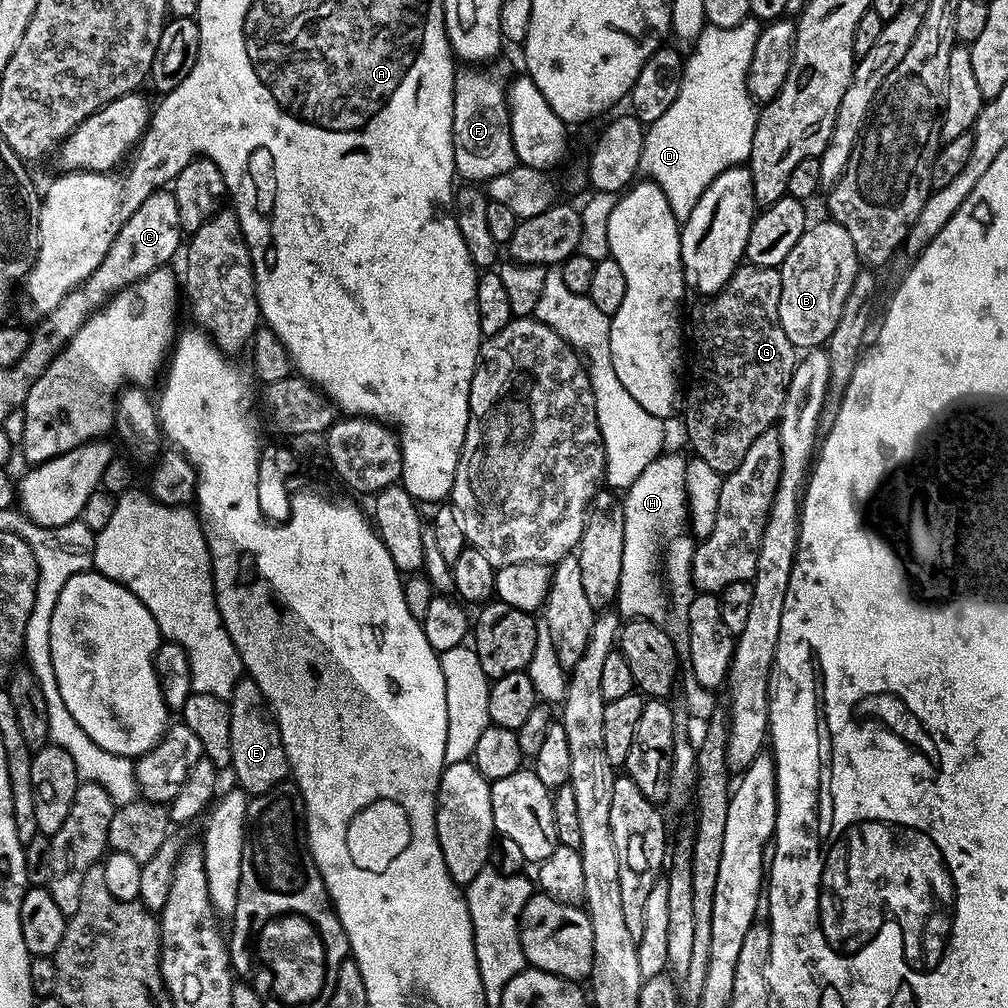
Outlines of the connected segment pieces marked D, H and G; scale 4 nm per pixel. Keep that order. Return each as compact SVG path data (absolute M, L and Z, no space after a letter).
M749 18L738 26L719 28L708 24L702 34L691 45L684 61L684 77L678 90L678 98L670 105L670 110L658 118L658 122L647 125L644 134L644 149L640 159L640 172L652 183L657 184L666 194L666 202L670 202L670 210L674 210L676 219L683 222L690 218L690 210L698 206L698 198L727 168L739 168L745 163L754 142L757 101L748 93L748 71L750 58L754 58L754 44L758 42L761 21Z
M665 451L623 493L626 542L622 546L622 601L623 615L628 620L653 620L660 618L667 606L656 563L664 548L664 576L672 591L672 608L680 614L687 613L694 595L692 587L692 554L694 540L686 531L689 527L687 498L688 460L678 453Z
M745 263L737 268L736 272L730 278L730 282L726 282L726 286L715 296L707 297L703 301L704 305L700 308L700 313L696 316L696 321L692 324L692 332L690 328L690 340L696 343L696 365L692 368L692 385L687 385L686 399L682 404L682 417L684 416L684 428L688 431L688 440L692 443L692 448L697 457L702 462L721 474L727 474L735 470L742 462L742 458L746 458L746 450L750 450L750 446L754 446L754 438L758 438L762 433L769 431L779 421L780 411L784 405L784 399L788 393L790 386L790 378L794 374L798 363L798 350L790 342L790 338L786 338L786 330L782 330L780 319L778 318L778 298L782 298L782 278L780 277L779 268L759 268L753 264Z

